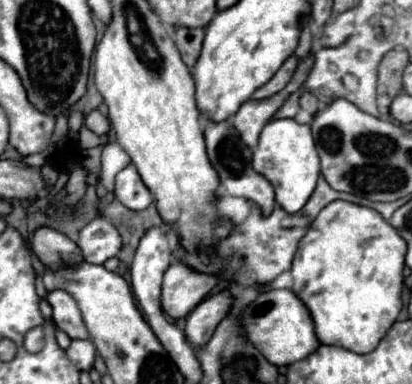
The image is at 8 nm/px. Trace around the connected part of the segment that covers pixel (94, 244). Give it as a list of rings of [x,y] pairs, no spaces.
[[[98,186],[96,191],[99,198],[98,215],[89,225],[85,225],[81,229],[77,245],[81,247],[87,263],[103,265],[107,259],[117,257],[117,253],[123,247],[123,239],[121,239],[117,227],[111,225],[103,217],[101,201],[107,193],[106,189],[103,186]]]

